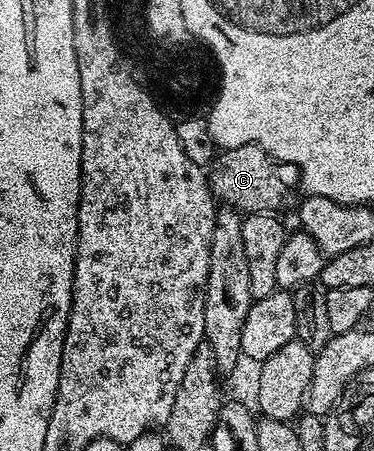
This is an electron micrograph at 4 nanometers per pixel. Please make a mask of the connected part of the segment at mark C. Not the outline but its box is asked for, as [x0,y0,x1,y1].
[208,144,285,214]

